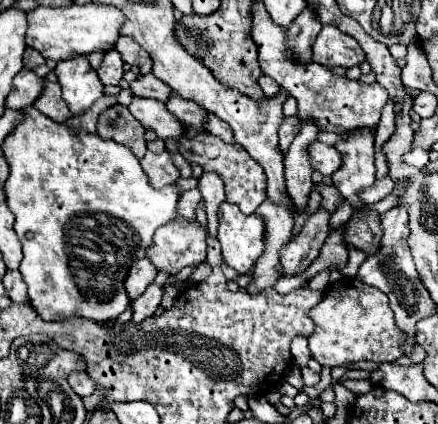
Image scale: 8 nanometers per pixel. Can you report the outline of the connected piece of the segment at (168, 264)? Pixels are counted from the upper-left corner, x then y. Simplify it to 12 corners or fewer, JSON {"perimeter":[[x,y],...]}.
{"perimeter":[[185,217],[161,225],[145,257],[175,275],[207,255],[207,231]]}

